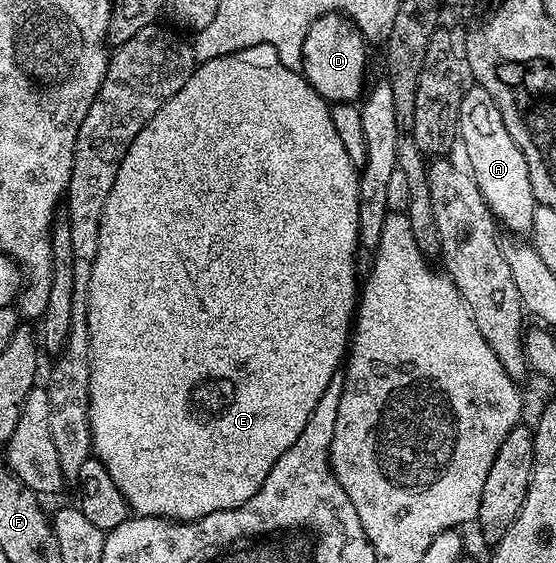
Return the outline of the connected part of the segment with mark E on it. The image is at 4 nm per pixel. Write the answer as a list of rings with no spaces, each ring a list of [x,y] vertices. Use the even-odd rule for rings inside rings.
[[[257,44],[251,48],[242,48],[232,54],[217,56],[211,60],[201,61],[195,67],[184,86],[172,98],[168,98],[158,110],[155,116],[148,121],[142,130],[136,134],[134,140],[127,148],[123,160],[116,170],[116,178],[112,183],[112,190],[104,202],[103,214],[99,224],[99,249],[96,260],[92,265],[92,278],[88,284],[88,334],[90,335],[90,393],[89,393],[89,417],[91,442],[93,455],[112,474],[112,482],[124,494],[129,511],[140,516],[156,516],[160,520],[171,522],[189,522],[202,520],[205,516],[242,508],[244,502],[248,502],[264,486],[264,478],[276,466],[280,454],[288,450],[300,438],[300,430],[308,426],[308,418],[312,418],[312,412],[316,410],[316,404],[320,402],[320,396],[328,390],[334,376],[339,375],[344,361],[348,356],[348,345],[352,339],[352,325],[356,319],[356,305],[360,299],[360,276],[358,280],[358,268],[354,265],[354,255],[360,249],[360,235],[358,233],[358,181],[359,169],[354,169],[350,161],[350,152],[334,125],[334,116],[330,113],[331,105],[314,89],[301,71],[284,66],[280,62],[278,52],[270,44]]]

